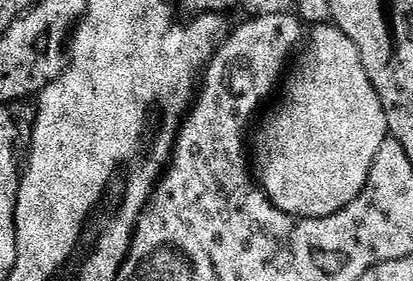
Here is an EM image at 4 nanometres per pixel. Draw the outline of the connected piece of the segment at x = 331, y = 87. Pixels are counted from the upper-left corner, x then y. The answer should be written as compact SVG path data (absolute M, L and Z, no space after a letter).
M335 23L315 25L299 56L283 81L284 100L277 102L276 109L261 122L256 132L254 172L274 207L291 216L317 220L338 214L338 210L350 206L350 202L362 194L374 158L378 150L382 150L390 133L382 102L374 86L370 86L370 78L366 78L366 68L362 66L358 46L354 46L354 42L350 42L350 38L346 38Z

